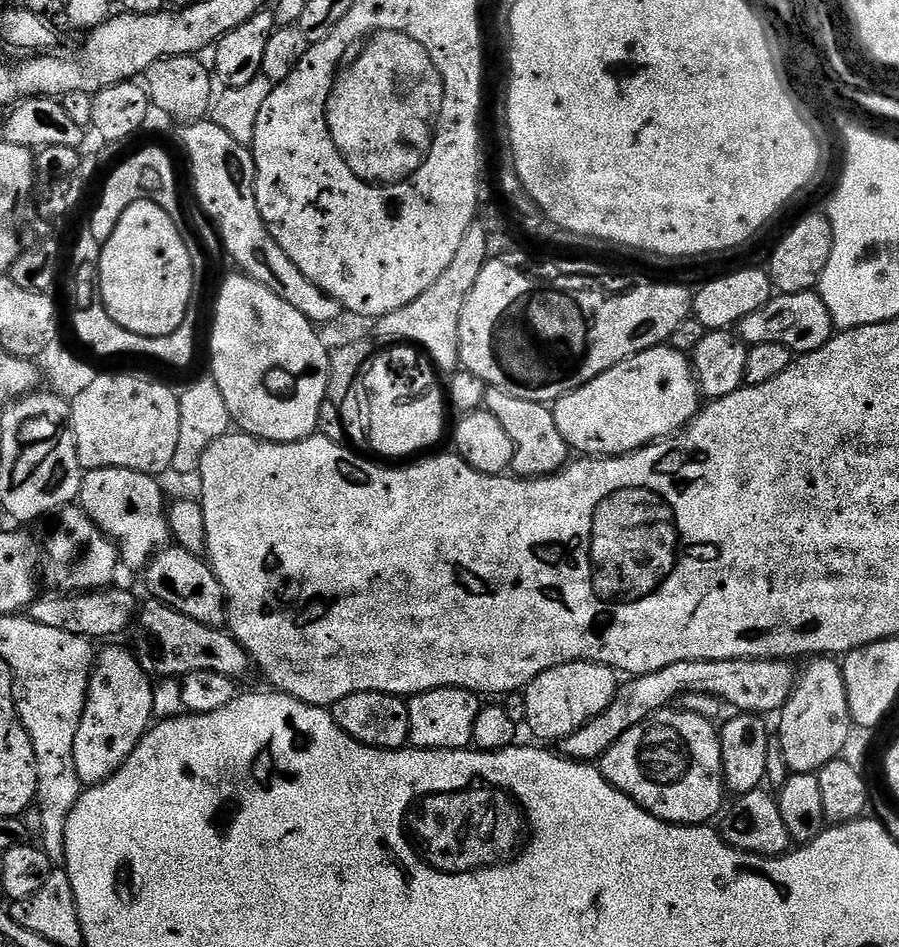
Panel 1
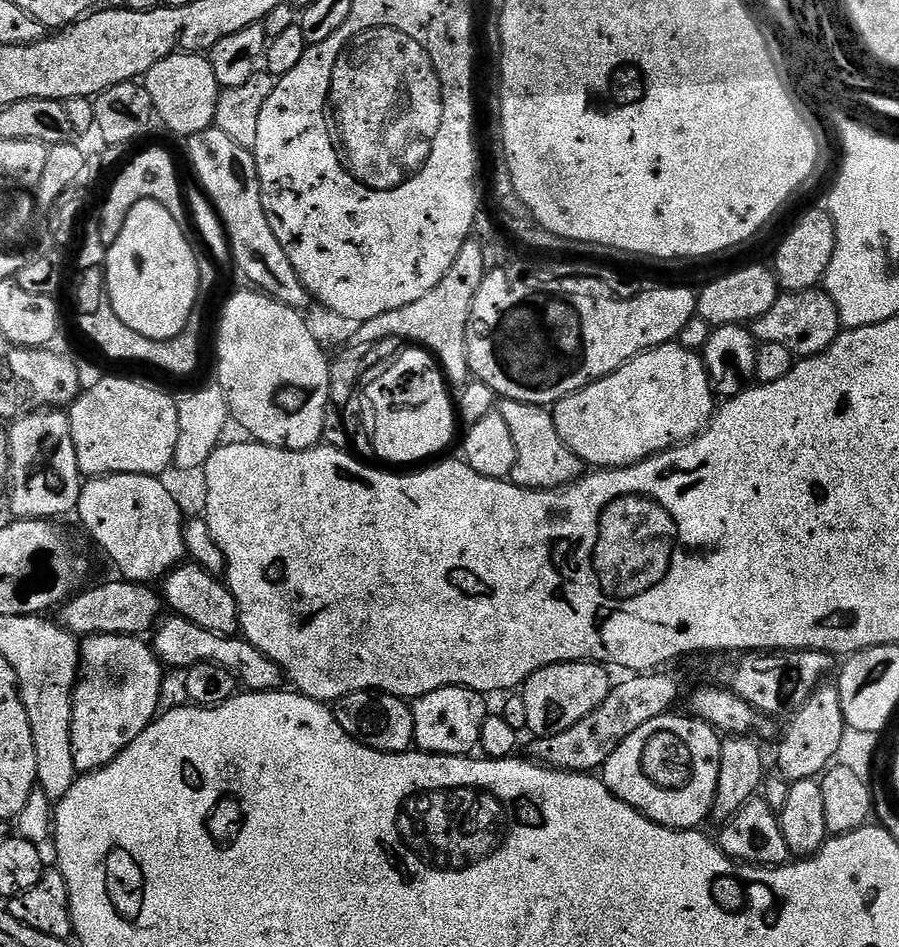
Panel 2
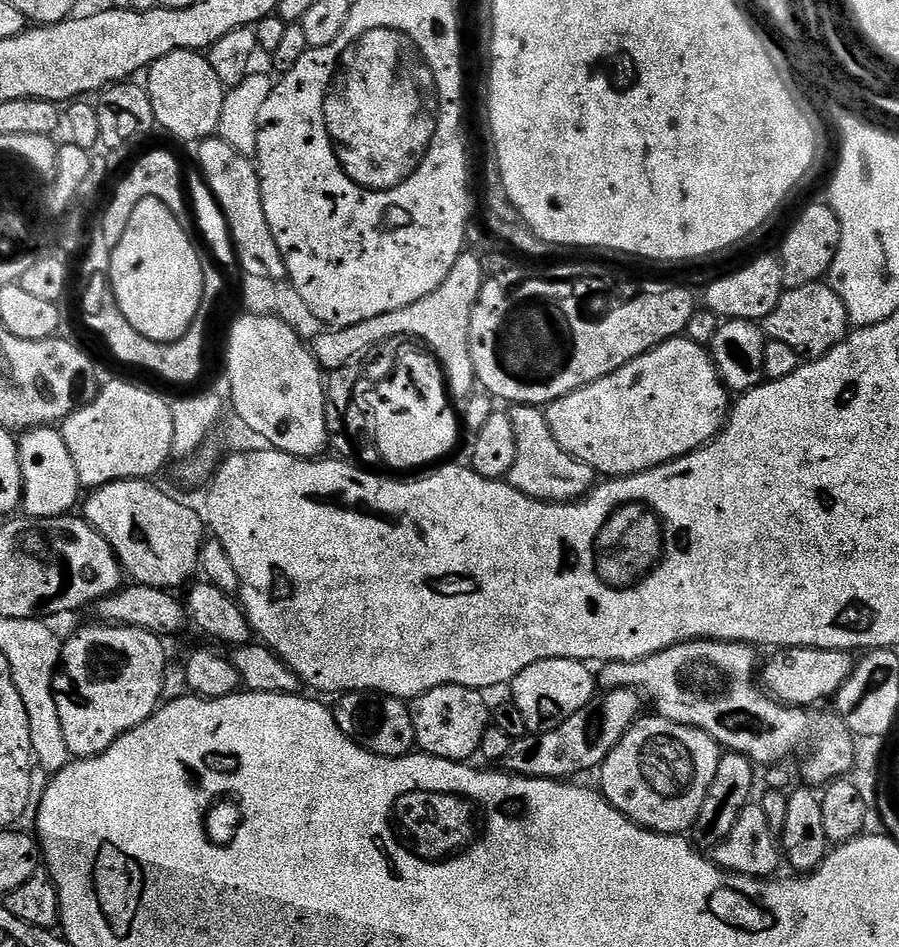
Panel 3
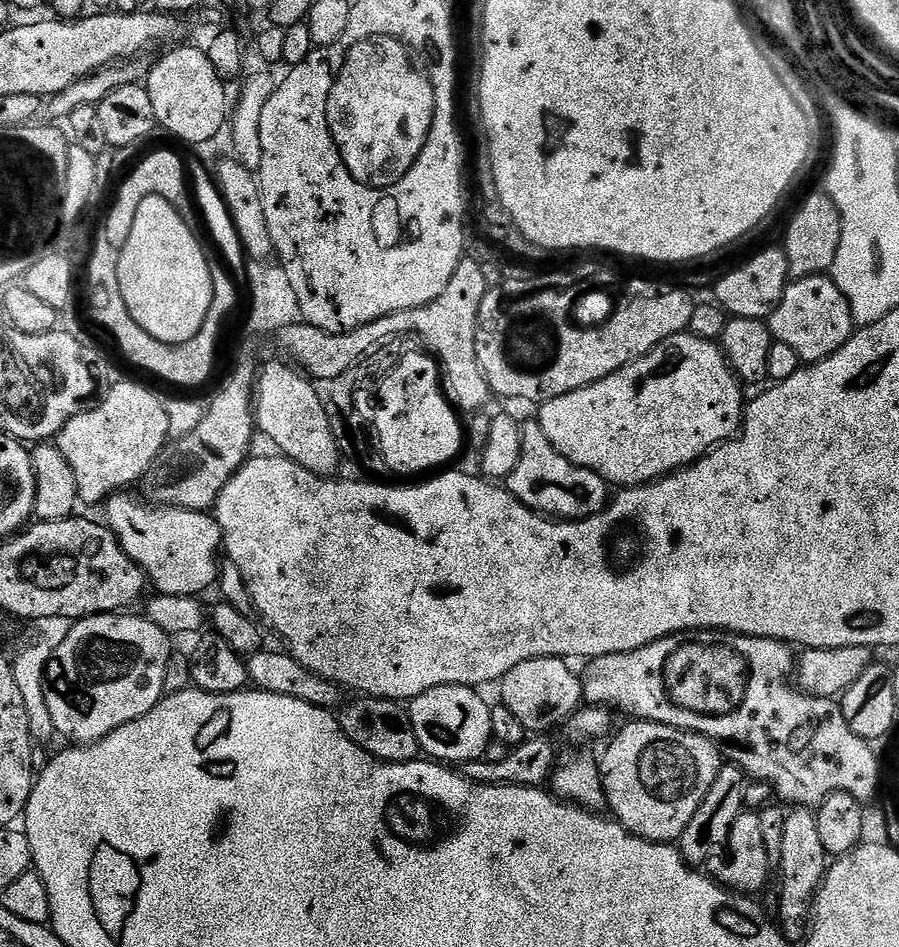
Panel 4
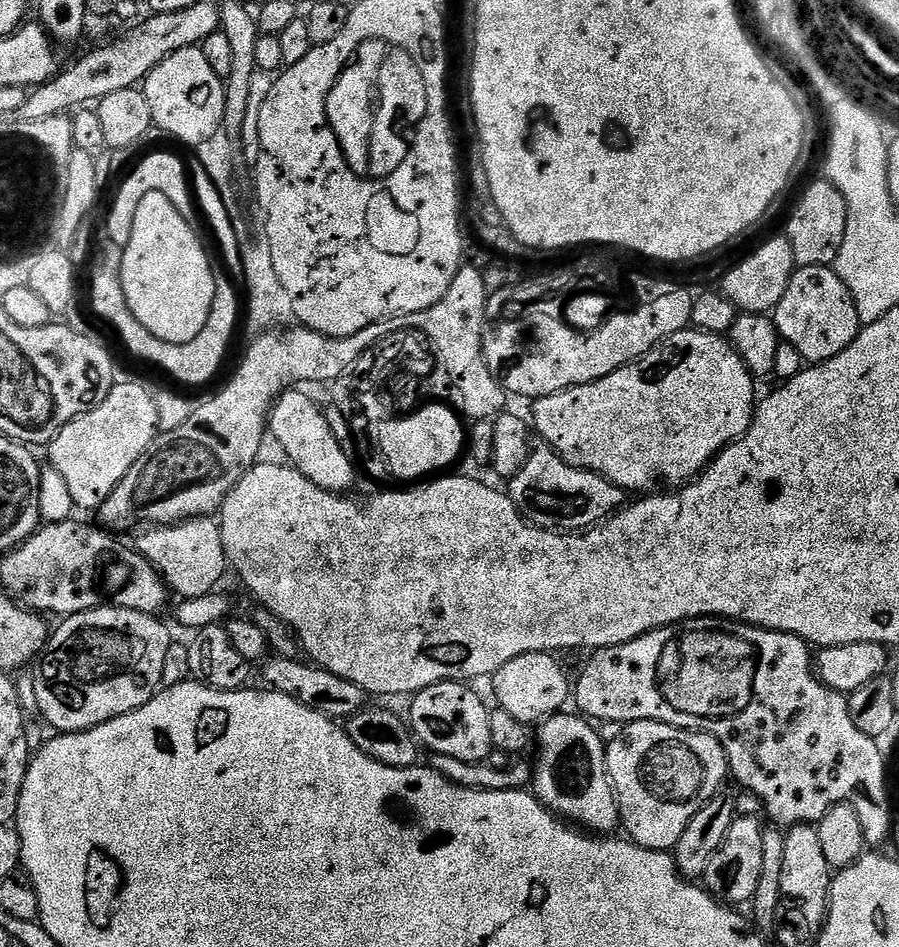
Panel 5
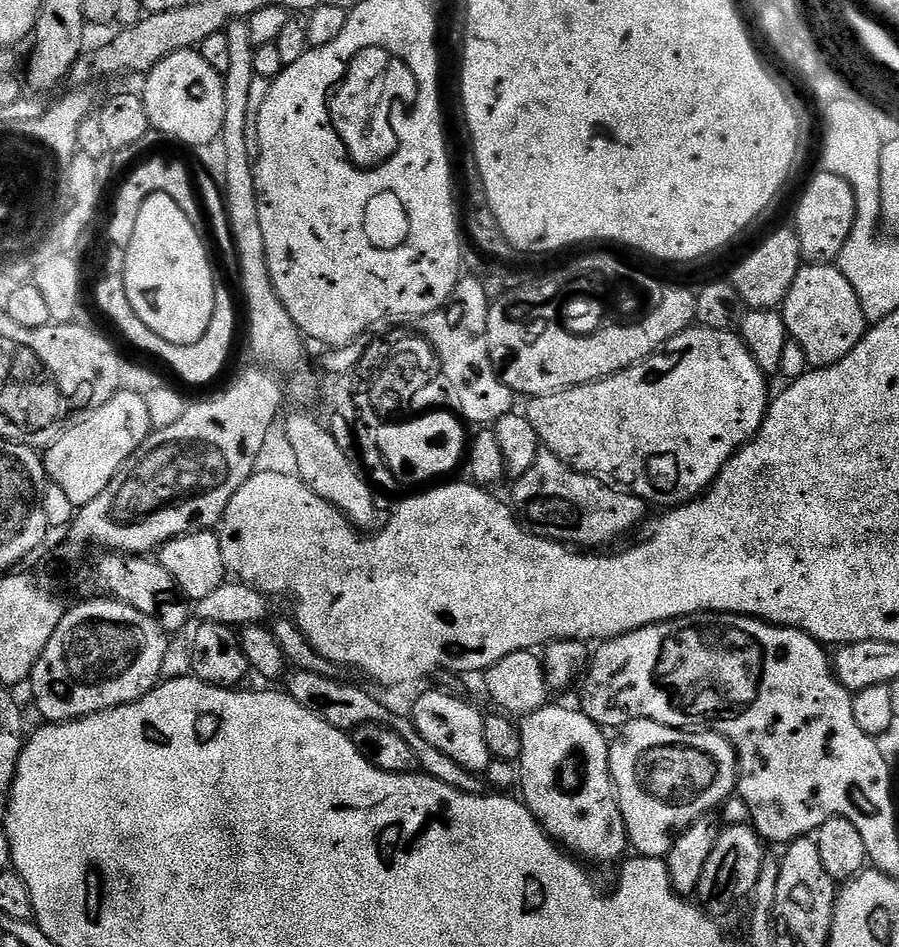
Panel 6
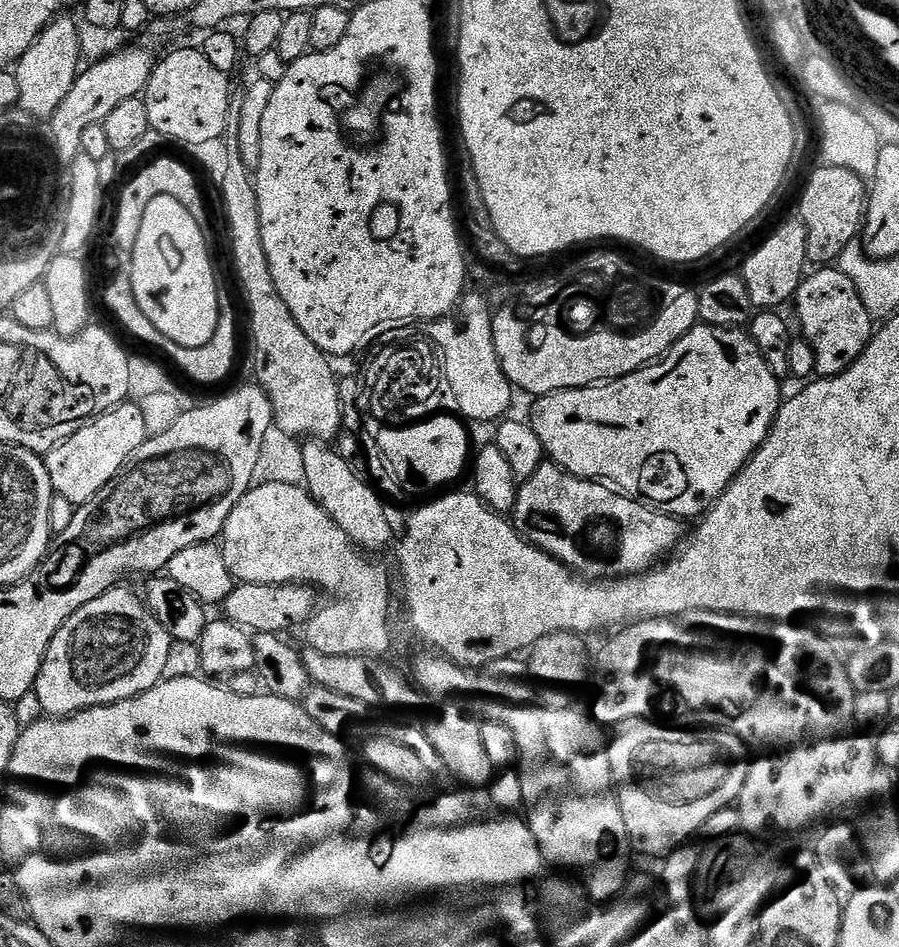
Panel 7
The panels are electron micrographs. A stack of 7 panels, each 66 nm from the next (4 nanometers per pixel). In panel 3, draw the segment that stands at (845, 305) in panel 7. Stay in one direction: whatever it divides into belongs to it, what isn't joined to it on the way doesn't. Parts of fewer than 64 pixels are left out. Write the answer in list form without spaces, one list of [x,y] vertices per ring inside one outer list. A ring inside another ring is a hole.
[[[827,282],[787,289],[780,297],[778,306],[774,306],[771,314],[762,321],[762,327],[768,340],[783,342],[809,361],[826,355],[843,342],[850,331],[846,306],[842,306],[842,298],[834,294],[831,284]]]

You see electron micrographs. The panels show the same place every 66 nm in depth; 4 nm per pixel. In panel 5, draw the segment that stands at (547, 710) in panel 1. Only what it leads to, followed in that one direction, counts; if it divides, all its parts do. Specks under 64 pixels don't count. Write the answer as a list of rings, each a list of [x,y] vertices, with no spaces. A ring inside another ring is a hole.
[[[531,652],[518,654],[518,658],[506,662],[506,666],[490,677],[498,707],[529,726],[539,725],[550,716],[563,713],[564,703],[570,700],[570,676],[568,680],[563,666],[556,660],[559,659],[551,652]]]

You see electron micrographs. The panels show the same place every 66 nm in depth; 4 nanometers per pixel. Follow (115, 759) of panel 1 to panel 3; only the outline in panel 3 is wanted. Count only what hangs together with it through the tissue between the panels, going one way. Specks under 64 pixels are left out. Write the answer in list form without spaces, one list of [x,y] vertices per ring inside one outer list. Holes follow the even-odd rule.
[[[96,622],[93,628],[84,628],[62,644],[62,671],[52,682],[54,702],[58,706],[58,722],[62,722],[62,734],[73,757],[102,754],[122,734],[134,730],[146,718],[156,713],[162,703],[162,678],[164,677],[165,641],[159,635],[145,629],[113,626]]]

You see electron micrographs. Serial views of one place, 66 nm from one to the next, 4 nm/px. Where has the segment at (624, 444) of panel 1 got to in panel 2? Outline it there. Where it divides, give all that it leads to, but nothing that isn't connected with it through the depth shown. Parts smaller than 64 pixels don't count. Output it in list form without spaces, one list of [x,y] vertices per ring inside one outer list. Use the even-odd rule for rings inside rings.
[[[673,342],[663,344],[657,348],[651,348],[650,351],[644,352],[641,356],[635,356],[634,359],[629,360],[618,371],[612,372],[609,376],[604,376],[601,380],[595,380],[594,383],[586,385],[582,390],[571,392],[566,398],[556,401],[551,409],[551,413],[554,418],[554,426],[558,430],[562,442],[566,446],[570,446],[570,450],[585,465],[592,464],[588,466],[596,470],[603,470],[605,468],[629,468],[638,462],[649,460],[651,456],[656,456],[659,452],[665,452],[671,448],[678,447],[679,444],[686,443],[687,440],[693,440],[695,436],[700,435],[708,427],[717,407],[718,400],[710,386],[710,378],[706,374],[706,366],[701,353],[691,352],[681,346],[679,342]]]

